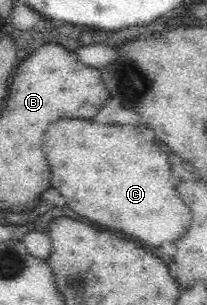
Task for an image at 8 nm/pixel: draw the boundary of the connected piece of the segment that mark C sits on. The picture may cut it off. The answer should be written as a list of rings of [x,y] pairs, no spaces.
[[[73,117],[59,119],[43,133],[43,153],[53,175],[51,187],[57,189],[77,213],[95,223],[121,229],[123,233],[129,233],[153,247],[163,241],[173,241],[179,233],[183,233],[183,229],[187,229],[187,221],[191,221],[191,217],[187,205],[183,205],[179,193],[173,189],[168,151],[161,144],[157,147],[151,141],[153,138],[149,133],[133,125],[101,125],[93,119]]]

